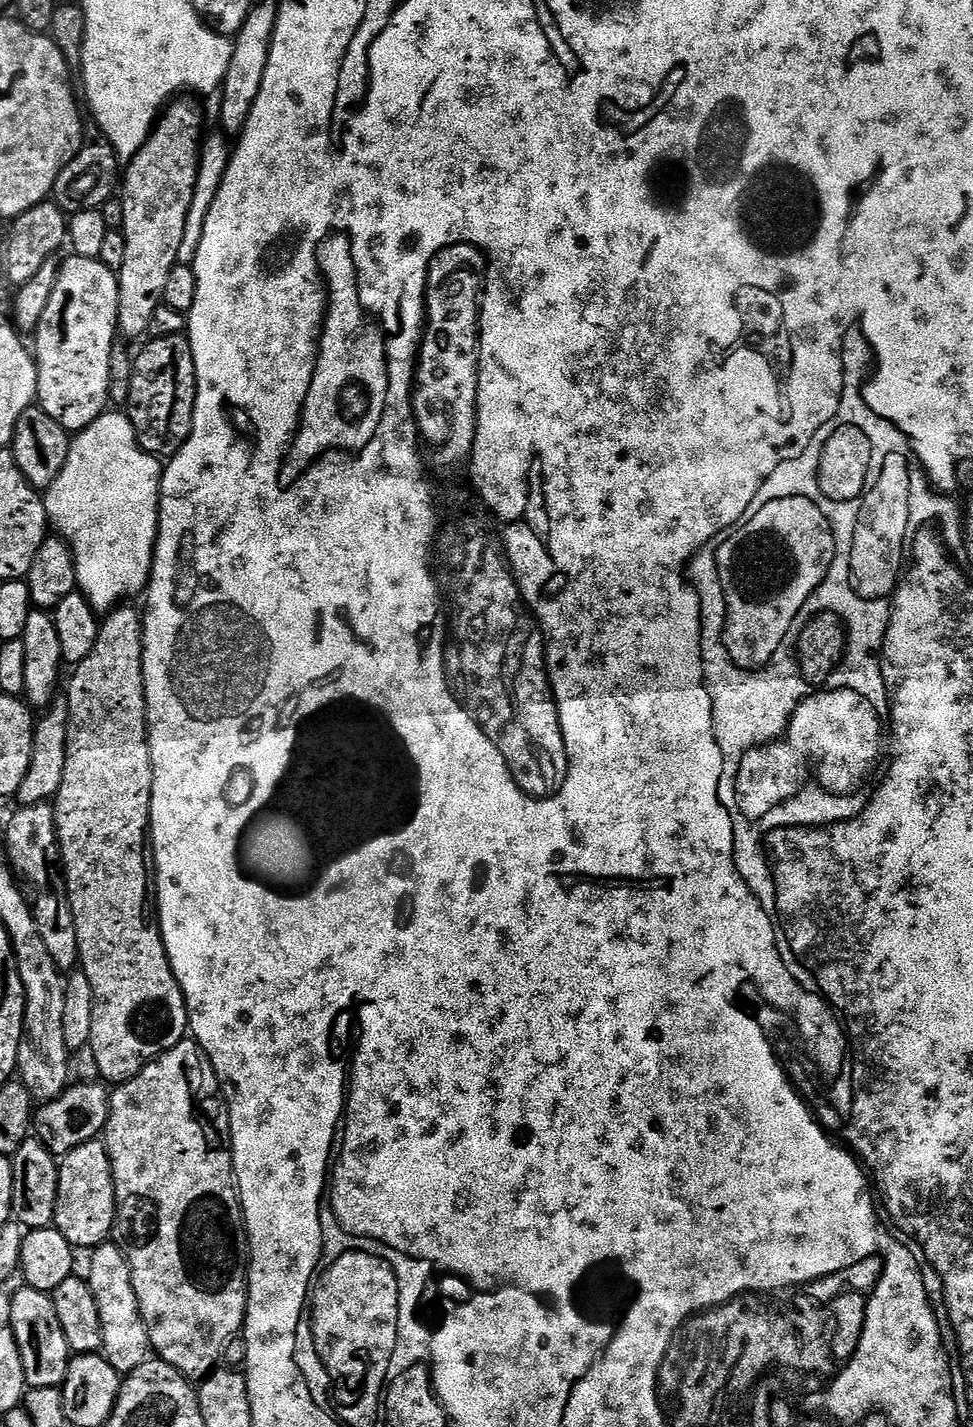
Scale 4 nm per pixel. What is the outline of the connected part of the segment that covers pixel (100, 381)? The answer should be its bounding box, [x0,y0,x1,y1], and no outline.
[34,254,120,434]

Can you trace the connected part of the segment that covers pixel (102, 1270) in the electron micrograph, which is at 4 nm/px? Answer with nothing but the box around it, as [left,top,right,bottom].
[86,1242,149,1374]

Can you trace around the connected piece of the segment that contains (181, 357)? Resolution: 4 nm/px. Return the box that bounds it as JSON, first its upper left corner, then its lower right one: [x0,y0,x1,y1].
[126,334,191,455]

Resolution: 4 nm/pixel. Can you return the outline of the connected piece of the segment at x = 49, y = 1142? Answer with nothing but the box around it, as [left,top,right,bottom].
[30,1083,109,1158]

